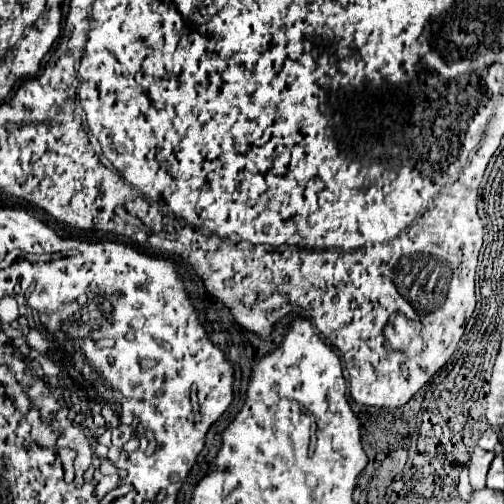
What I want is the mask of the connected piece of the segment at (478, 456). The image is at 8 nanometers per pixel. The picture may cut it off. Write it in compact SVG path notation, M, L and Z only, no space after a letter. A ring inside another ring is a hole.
M480 447L474 449L472 459L468 463L468 469L470 469L470 485L476 491L480 491L480 489L486 487L486 473L488 473L488 467L490 467L492 459L494 459L494 453L484 451Z

